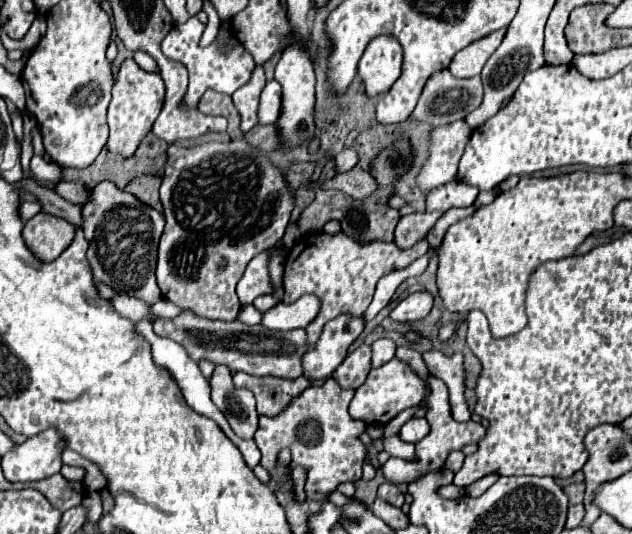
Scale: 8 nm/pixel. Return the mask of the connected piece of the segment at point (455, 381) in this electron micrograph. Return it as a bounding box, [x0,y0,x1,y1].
[423,350,471,421]

